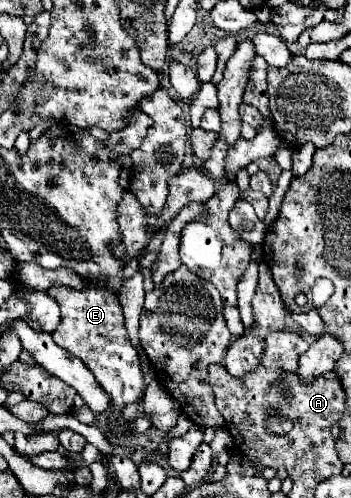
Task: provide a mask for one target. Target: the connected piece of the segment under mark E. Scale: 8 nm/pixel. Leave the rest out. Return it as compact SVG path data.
M53 285L45 293L53 297L61 307L61 323L53 331L55 343L67 349L71 355L79 357L111 399L111 405L109 405L111 415L107 417L105 437L113 437L121 427L119 415L125 409L125 405L137 403L145 395L141 361L137 351L129 343L119 299L107 289L95 287L95 285L87 285L83 289Z

